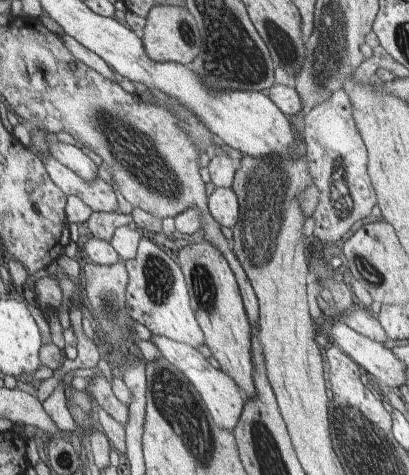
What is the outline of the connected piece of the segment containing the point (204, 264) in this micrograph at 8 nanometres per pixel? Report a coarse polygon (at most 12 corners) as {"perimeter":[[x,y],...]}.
{"perimeter":[[206,239],[180,249],[191,307],[220,368],[255,395],[251,324]]}

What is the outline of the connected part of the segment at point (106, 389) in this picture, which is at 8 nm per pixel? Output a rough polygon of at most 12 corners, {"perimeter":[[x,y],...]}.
{"perimeter":[[102,374],[88,378],[86,392],[122,426],[128,407]]}

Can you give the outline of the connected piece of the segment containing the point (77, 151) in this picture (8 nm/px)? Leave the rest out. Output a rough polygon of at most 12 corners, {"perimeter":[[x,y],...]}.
{"perimeter":[[50,132],[49,155],[87,181],[99,166],[78,146],[62,143]]}

